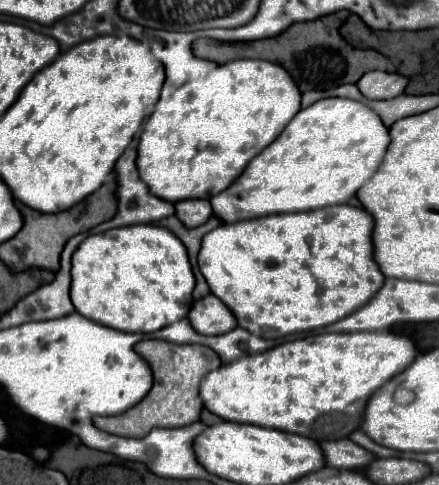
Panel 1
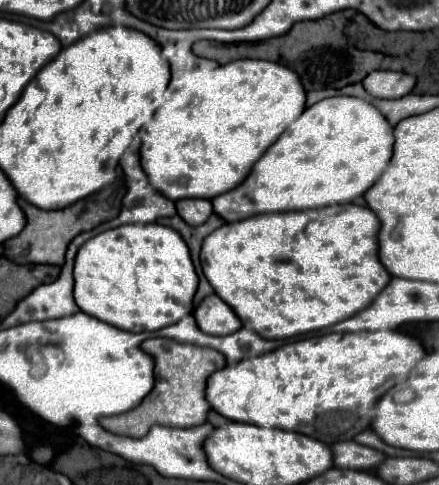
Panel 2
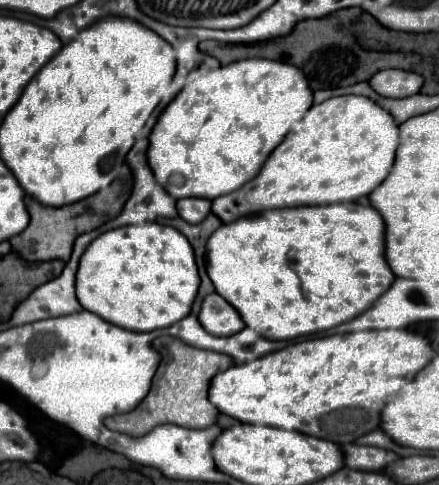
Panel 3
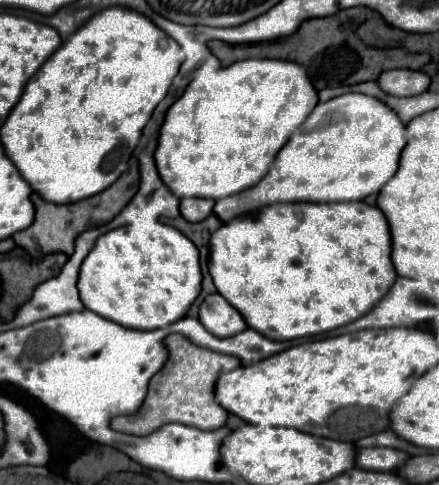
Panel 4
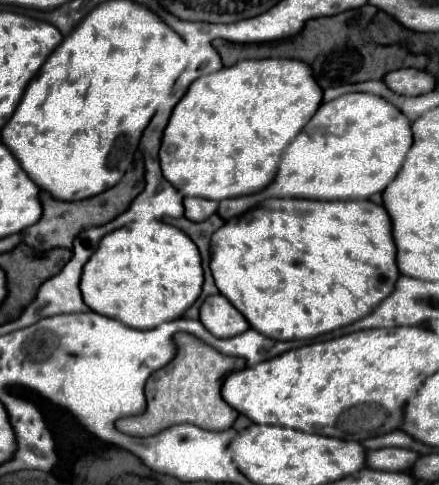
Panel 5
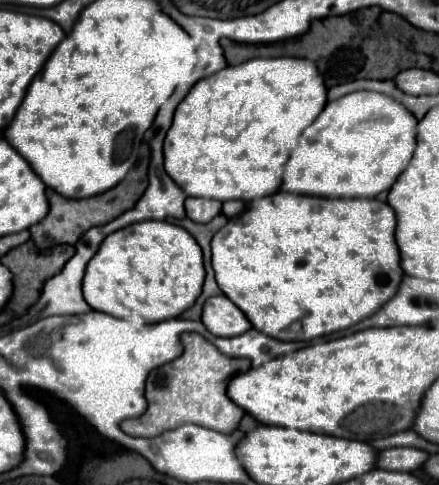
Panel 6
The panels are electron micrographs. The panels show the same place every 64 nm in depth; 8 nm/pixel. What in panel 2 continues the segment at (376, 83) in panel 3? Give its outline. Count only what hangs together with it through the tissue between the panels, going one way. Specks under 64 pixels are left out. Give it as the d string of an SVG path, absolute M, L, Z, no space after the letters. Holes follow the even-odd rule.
M378 70L378 72L370 72L362 80L362 84L366 92L376 98L402 98L414 92L416 76L394 70Z

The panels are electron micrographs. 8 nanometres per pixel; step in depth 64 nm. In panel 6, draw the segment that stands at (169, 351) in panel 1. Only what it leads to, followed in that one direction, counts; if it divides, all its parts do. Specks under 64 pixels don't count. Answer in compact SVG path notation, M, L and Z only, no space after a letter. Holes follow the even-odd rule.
M196 332L182 334L182 344L184 344L182 356L150 372L146 380L148 410L140 418L122 422L122 430L126 434L154 438L160 436L162 432L180 428L190 422L218 430L222 434L232 434L238 428L244 410L228 398L226 390L234 376L250 370L250 362L244 358L224 356L212 342L208 342L204 336Z

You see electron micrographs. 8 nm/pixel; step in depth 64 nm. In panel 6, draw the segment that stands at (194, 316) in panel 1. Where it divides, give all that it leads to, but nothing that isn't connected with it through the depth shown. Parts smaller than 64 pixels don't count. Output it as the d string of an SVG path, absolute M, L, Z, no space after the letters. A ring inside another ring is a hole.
M212 296L206 300L202 322L216 336L240 336L252 328L244 312L240 312L226 296Z

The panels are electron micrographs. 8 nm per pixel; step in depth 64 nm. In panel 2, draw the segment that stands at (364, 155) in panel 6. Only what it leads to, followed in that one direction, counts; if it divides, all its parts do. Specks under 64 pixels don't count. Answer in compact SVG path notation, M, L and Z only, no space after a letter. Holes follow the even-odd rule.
M354 96L320 100L292 122L272 148L254 164L252 174L232 192L212 200L224 222L244 220L262 212L308 210L352 202L382 176L392 158L394 128L370 102Z

